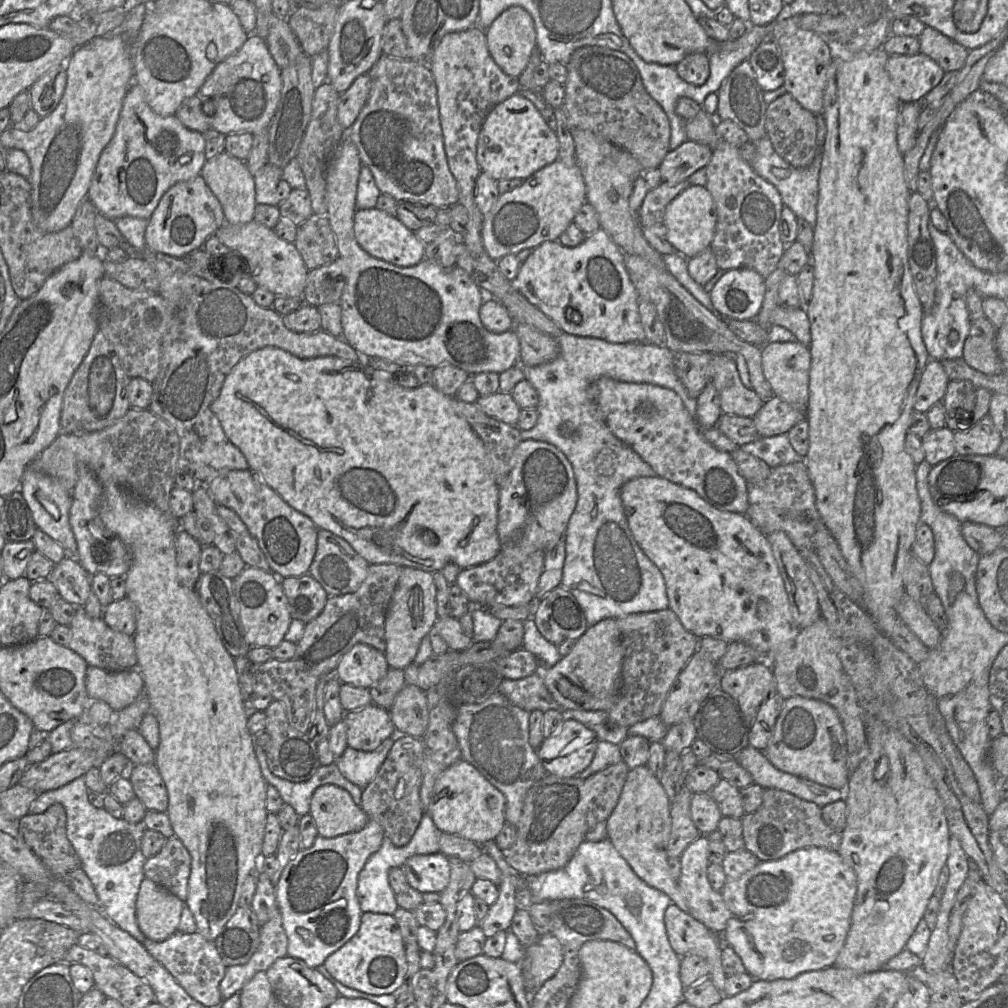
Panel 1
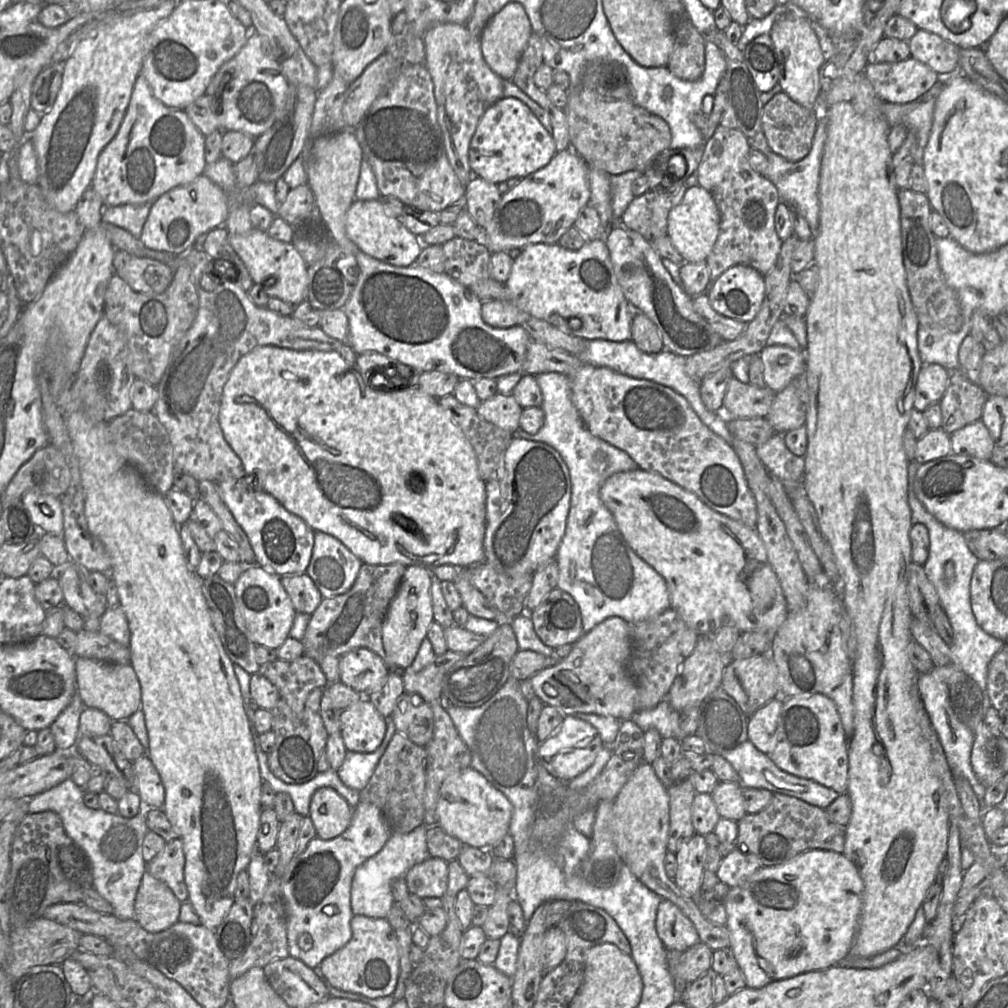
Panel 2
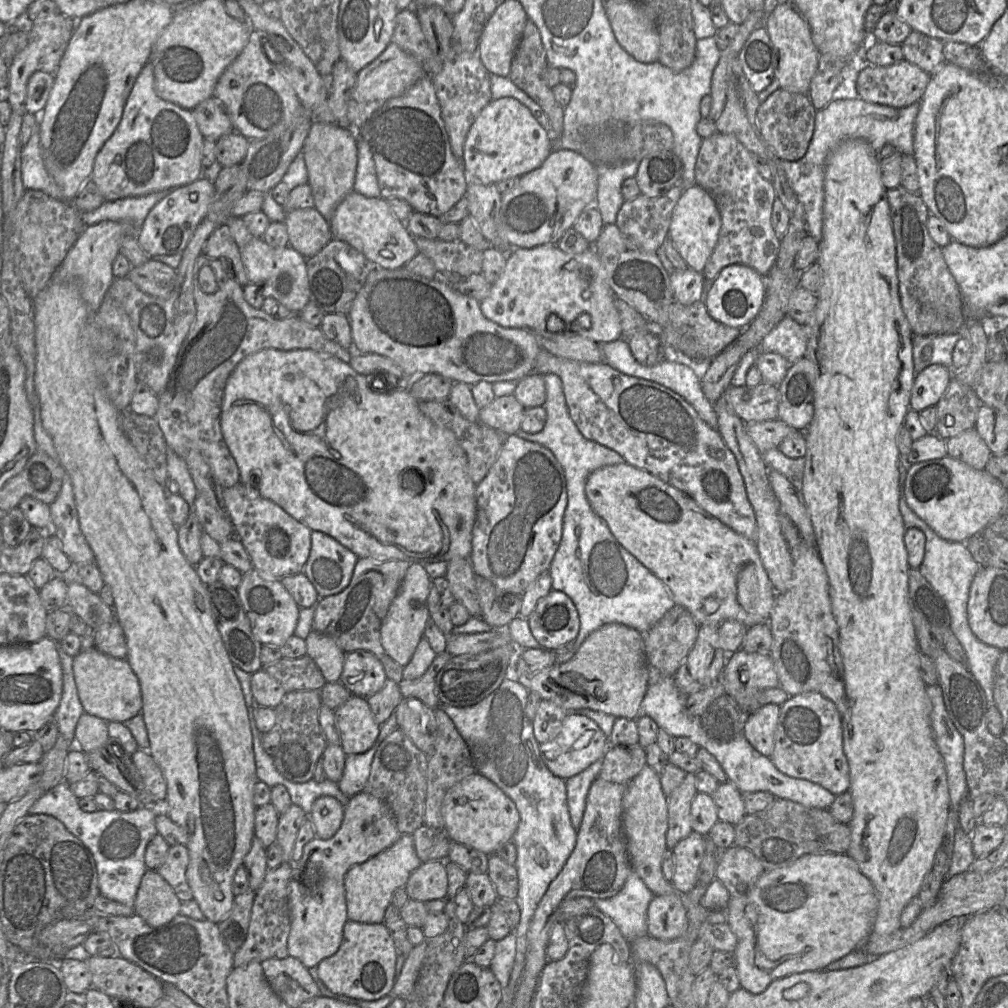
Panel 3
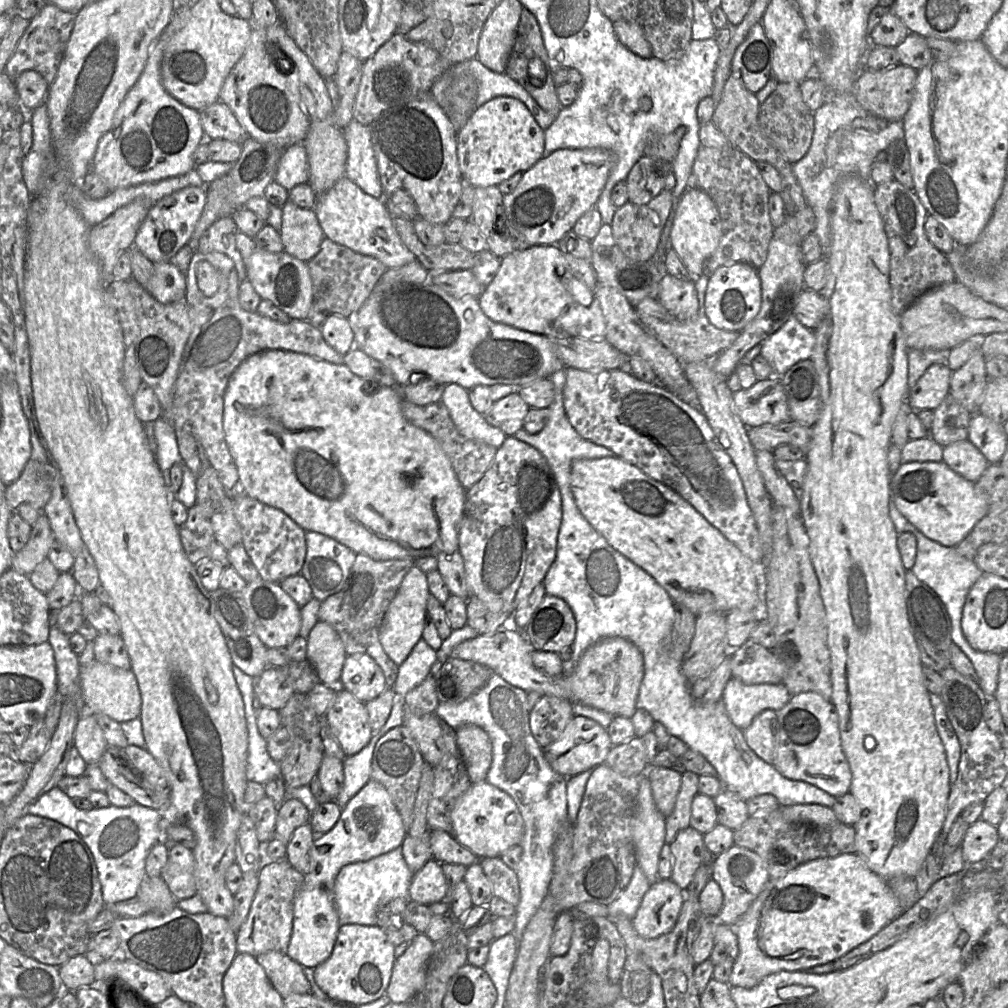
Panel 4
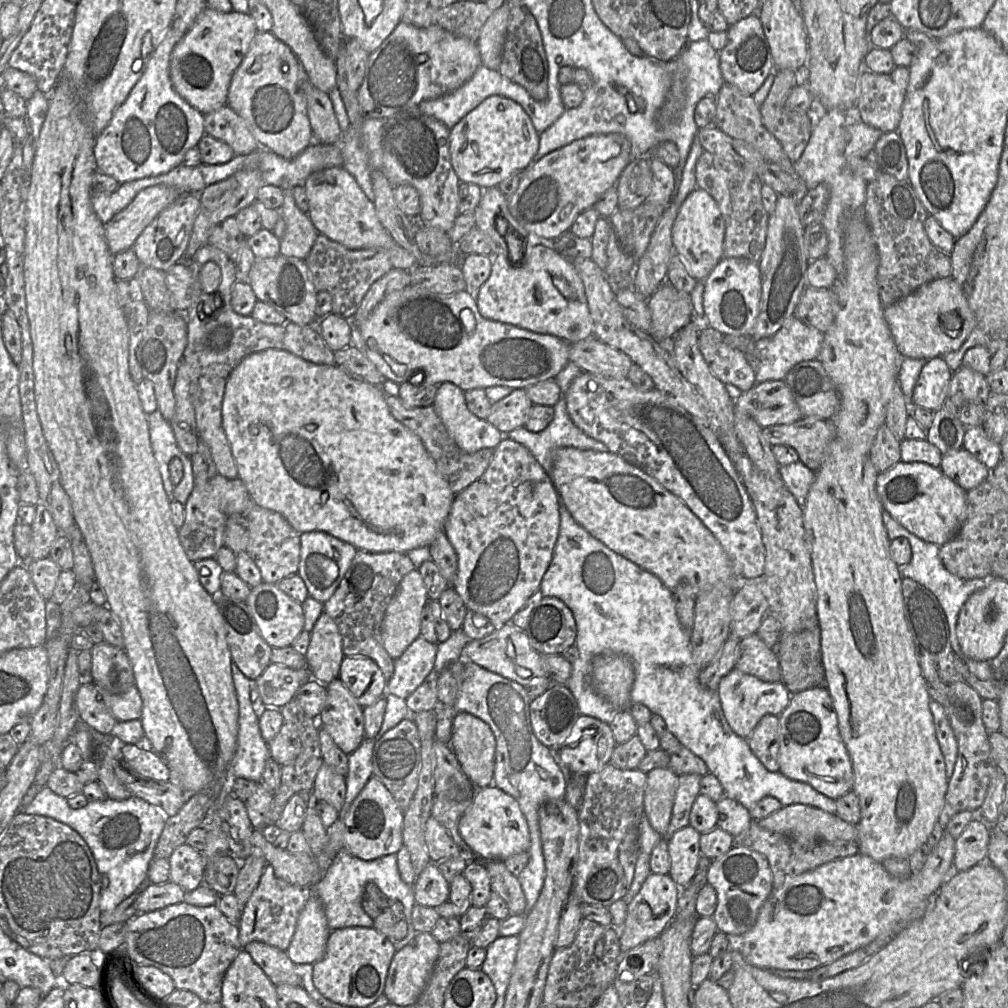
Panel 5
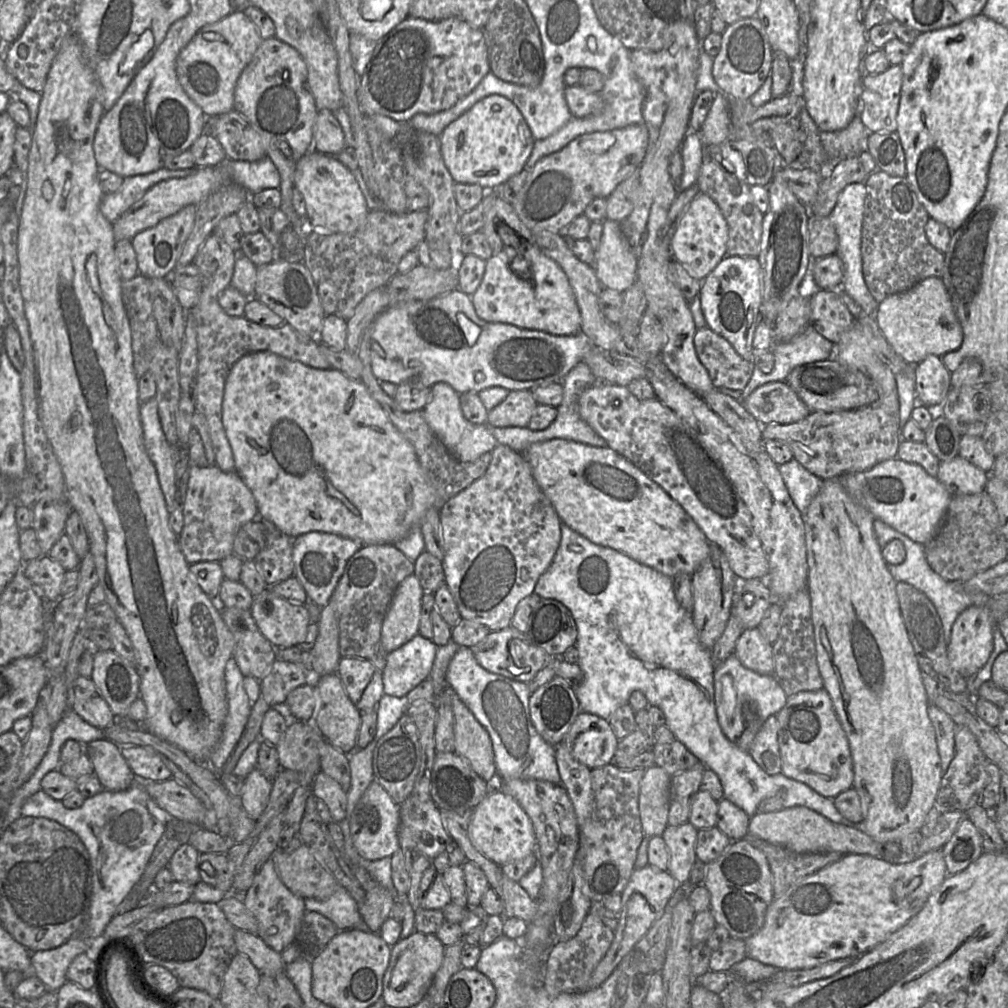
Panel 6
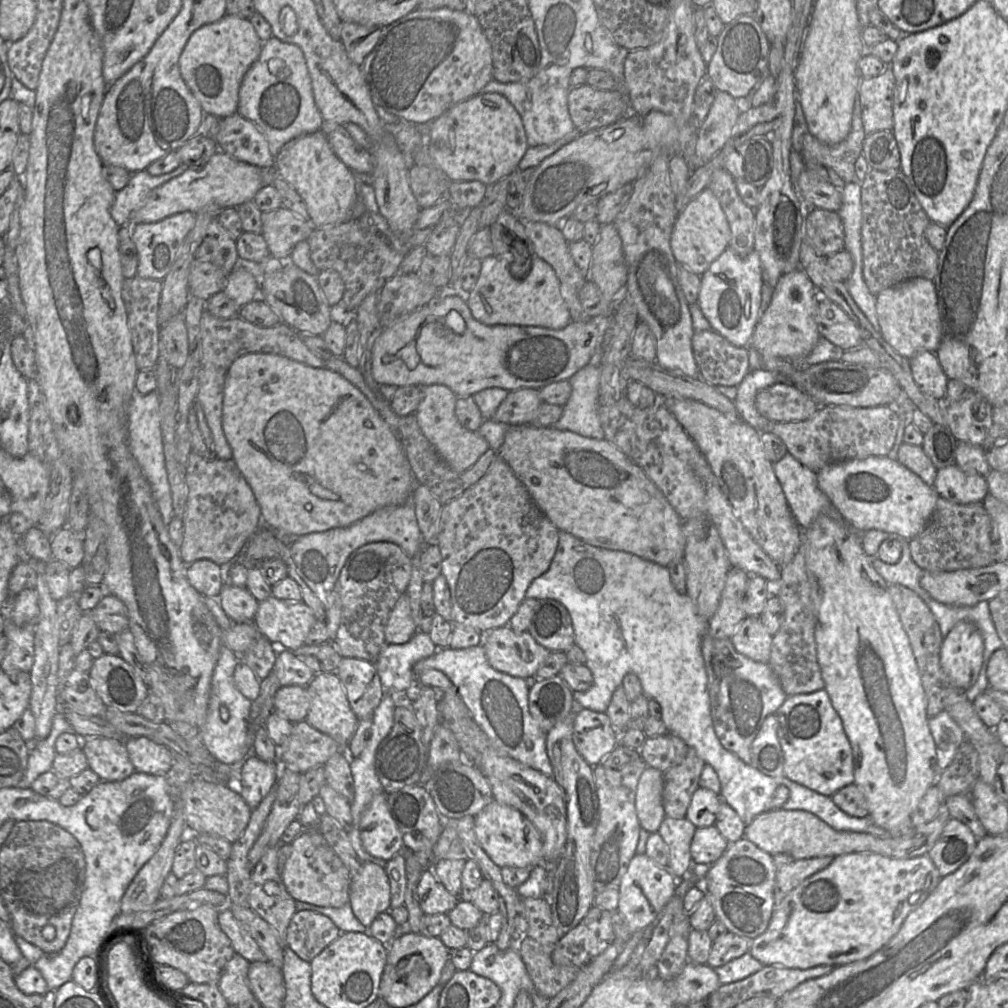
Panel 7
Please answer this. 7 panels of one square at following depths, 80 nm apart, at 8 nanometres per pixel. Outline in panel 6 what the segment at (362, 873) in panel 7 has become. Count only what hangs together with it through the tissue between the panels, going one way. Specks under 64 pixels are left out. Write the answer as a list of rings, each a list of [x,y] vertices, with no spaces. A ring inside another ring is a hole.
[[[379,884],[366,892],[364,902],[358,904],[358,909],[370,930],[379,933],[383,923],[390,917],[393,904],[392,894]]]

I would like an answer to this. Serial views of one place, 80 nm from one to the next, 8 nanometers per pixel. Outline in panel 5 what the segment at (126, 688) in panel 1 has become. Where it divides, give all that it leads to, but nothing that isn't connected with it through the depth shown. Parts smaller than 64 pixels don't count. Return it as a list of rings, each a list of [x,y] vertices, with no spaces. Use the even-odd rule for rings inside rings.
[[[135,684],[119,695],[110,694],[102,689],[99,689],[99,693],[117,721],[141,719],[142,699]]]

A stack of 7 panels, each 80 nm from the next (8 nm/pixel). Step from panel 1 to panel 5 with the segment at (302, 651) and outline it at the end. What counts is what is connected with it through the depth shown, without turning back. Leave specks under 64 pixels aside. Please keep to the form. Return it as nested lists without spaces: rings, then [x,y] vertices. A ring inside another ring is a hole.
[[[358,550],[339,587],[323,604],[324,612],[339,628],[344,655],[371,658],[379,666],[387,682],[394,672],[394,659],[383,646],[382,623],[399,583],[414,569],[412,560],[405,553]]]

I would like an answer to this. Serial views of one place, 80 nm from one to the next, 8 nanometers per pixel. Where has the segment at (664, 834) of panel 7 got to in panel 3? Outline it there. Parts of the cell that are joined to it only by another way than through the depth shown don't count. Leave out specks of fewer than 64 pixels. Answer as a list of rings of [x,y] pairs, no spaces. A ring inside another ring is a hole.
[[[692,831],[672,851],[675,871],[671,883],[679,894],[686,895],[698,883],[698,870],[705,855],[704,836]]]

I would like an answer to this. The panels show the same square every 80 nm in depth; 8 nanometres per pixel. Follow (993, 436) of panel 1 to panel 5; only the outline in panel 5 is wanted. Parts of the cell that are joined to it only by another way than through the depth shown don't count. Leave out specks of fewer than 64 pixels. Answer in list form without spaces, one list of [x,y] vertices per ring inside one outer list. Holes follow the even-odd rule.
[[[964,448],[943,455],[940,469],[944,475],[965,491],[979,486],[988,478],[990,472],[984,464]]]

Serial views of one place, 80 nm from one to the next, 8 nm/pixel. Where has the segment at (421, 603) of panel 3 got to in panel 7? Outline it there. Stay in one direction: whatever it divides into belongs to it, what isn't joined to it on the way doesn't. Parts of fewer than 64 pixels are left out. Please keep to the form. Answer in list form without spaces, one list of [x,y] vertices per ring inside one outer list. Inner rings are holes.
[[[405,592],[396,602],[385,628],[387,644],[405,644],[418,631],[411,613],[410,599]]]

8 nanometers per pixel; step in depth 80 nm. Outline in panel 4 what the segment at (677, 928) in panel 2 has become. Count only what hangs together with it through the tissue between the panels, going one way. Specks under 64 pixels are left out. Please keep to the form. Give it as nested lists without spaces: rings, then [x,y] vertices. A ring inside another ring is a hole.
[[[658,879],[644,895],[632,925],[643,938],[655,939],[675,926],[686,894],[671,879]]]

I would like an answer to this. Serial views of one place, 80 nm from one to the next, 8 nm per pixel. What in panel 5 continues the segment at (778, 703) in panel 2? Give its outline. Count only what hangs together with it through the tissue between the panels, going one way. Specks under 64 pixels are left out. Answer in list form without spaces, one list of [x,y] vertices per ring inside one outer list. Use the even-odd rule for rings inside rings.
[[[765,715],[747,742],[752,753],[768,771],[779,771],[779,716]]]

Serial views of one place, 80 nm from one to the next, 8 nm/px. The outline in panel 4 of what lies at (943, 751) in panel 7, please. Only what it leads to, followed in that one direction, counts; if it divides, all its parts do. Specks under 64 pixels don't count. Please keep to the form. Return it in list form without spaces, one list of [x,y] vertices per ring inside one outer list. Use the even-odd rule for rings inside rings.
[[[929,694],[929,699],[933,709],[936,730],[946,755],[949,768],[949,782],[952,785],[958,775],[958,764],[961,754],[960,743],[947,717],[946,709],[940,695]]]

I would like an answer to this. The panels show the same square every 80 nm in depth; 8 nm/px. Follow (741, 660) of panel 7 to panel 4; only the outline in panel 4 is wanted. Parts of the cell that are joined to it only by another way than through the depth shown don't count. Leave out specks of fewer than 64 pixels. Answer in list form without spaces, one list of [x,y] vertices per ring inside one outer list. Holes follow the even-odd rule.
[[[732,677],[724,688],[721,703],[732,723],[745,730],[763,711],[780,711],[791,696],[782,683],[746,685]]]

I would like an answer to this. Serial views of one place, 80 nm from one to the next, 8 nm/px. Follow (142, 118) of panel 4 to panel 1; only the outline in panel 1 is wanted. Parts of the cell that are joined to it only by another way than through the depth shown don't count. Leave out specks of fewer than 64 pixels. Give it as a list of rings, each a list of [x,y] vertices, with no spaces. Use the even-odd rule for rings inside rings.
[[[134,83],[124,97],[115,133],[99,157],[87,198],[111,220],[124,216],[149,220],[164,193],[174,184],[199,175],[205,161],[204,135],[185,127],[175,115],[158,115],[146,102],[142,87]]]

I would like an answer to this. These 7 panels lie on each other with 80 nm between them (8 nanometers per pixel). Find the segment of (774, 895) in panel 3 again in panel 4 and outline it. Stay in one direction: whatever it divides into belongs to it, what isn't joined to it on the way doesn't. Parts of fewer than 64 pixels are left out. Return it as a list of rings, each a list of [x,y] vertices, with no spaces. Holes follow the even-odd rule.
[[[858,854],[806,862],[781,879],[770,879],[733,927],[738,938],[739,955],[734,961],[728,984],[750,989],[775,973],[809,971],[816,966],[833,963],[878,934],[901,914],[899,899],[888,883],[874,873]]]

